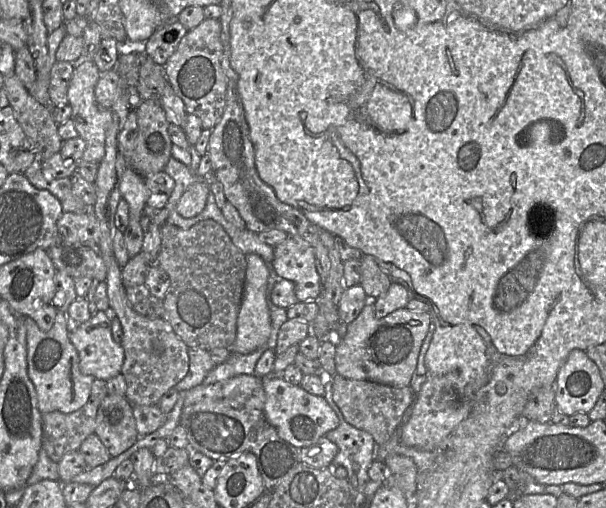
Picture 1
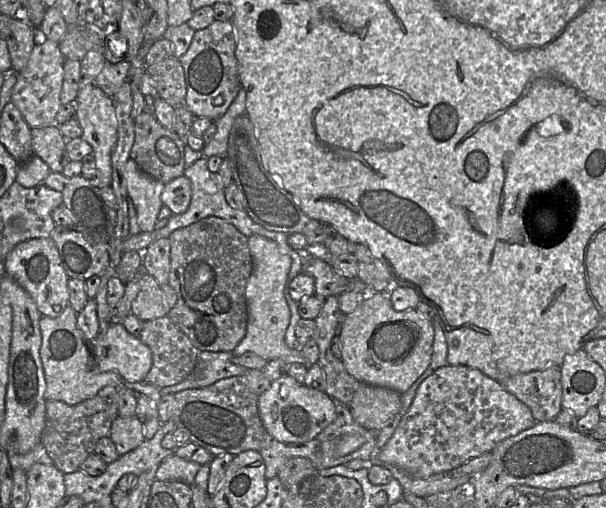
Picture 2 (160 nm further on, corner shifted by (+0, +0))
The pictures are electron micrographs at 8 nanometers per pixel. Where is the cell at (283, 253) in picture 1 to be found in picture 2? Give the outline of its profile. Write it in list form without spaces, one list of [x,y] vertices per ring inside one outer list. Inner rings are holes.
[[[303,256],[302,274],[307,274],[314,278],[315,296],[318,296],[321,299],[326,299],[329,296],[339,296],[348,290],[363,290],[365,293],[369,293],[367,286],[361,282],[358,277],[355,279],[349,279],[341,275],[330,265],[328,259],[321,259],[318,257],[304,259]]]

